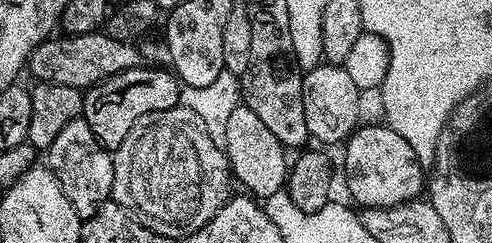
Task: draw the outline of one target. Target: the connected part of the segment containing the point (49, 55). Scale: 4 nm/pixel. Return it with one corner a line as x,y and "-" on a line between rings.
103,31
57,36
50,36
49,40
37,45
29,56
27,73
34,77
34,82
63,83
63,87
88,91
111,75
119,75
142,64
141,53
134,42
120,41
107,36

